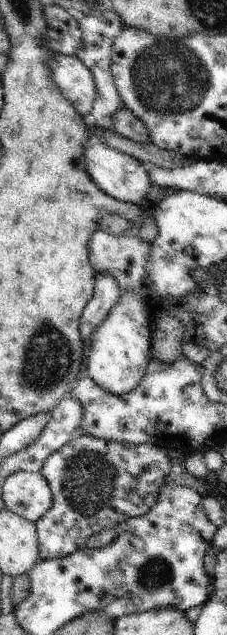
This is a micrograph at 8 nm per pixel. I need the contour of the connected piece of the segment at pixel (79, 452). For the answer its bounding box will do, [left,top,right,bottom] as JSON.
[35,435,173,561]

